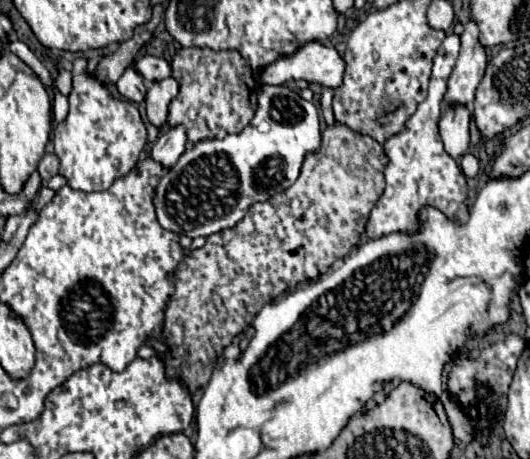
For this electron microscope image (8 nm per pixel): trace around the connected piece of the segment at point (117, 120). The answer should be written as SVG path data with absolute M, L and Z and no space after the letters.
M87 60L73 62L73 88L67 96L69 114L55 128L55 154L61 160L59 174L67 178L73 190L97 192L107 190L115 178L125 176L139 160L139 152L147 144L147 130L133 102L115 100L107 86L87 72Z

